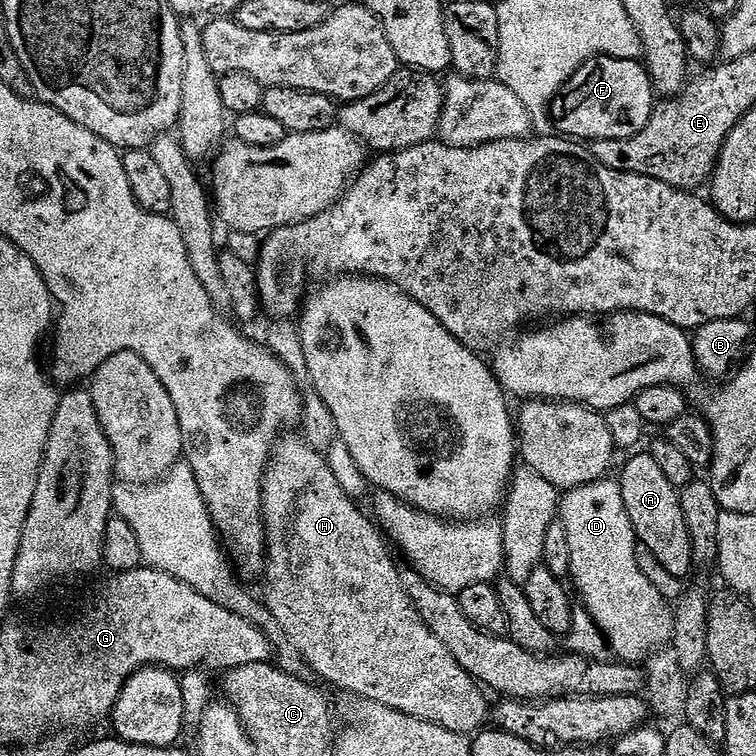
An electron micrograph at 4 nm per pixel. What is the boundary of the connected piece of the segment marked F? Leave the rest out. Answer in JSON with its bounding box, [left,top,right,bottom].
[550,56,654,142]

